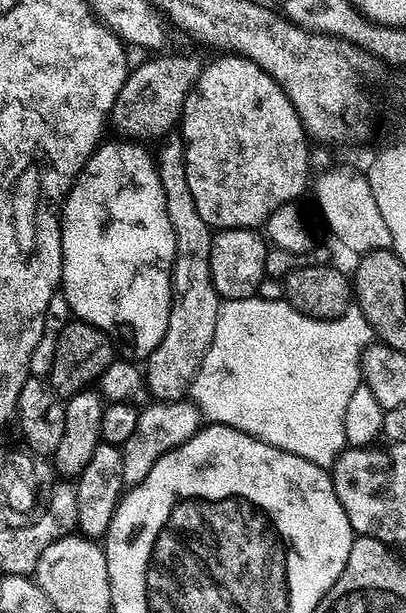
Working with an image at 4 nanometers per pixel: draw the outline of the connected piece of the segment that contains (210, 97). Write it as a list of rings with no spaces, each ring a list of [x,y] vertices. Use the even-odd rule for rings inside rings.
[[[231,53],[221,54],[220,59],[213,61],[209,67],[205,66],[197,75],[195,84],[188,92],[188,98],[184,101],[182,112],[182,134],[184,137],[184,152],[186,153],[186,181],[190,181],[190,197],[194,197],[194,205],[198,209],[198,217],[206,221],[206,225],[213,229],[227,229],[229,227],[247,227],[249,229],[259,228],[264,225],[272,213],[279,206],[286,206],[304,191],[304,186],[309,186],[308,171],[310,172],[310,144],[309,136],[306,134],[302,121],[294,109],[294,105],[286,97],[283,89],[276,84],[270,76],[258,65],[254,65],[249,59]]]

